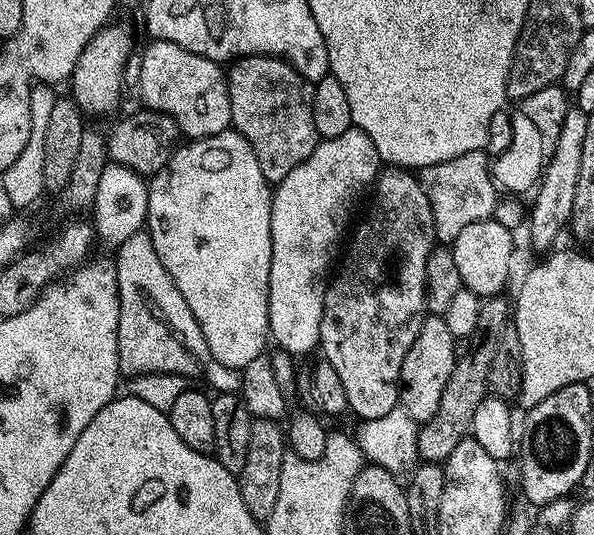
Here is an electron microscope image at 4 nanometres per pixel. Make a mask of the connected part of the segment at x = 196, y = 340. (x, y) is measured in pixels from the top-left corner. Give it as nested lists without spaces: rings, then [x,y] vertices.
[[[148,230],[131,233],[127,241],[120,243],[115,248],[115,262],[121,293],[117,348],[122,376],[180,375],[186,381],[202,379],[206,388],[214,387],[217,393],[240,392],[242,372],[219,365],[219,361],[211,357],[211,349],[207,349],[207,341],[187,301],[183,301],[183,293],[179,293],[171,273],[163,269],[163,261],[159,261],[159,253],[155,253]]]

